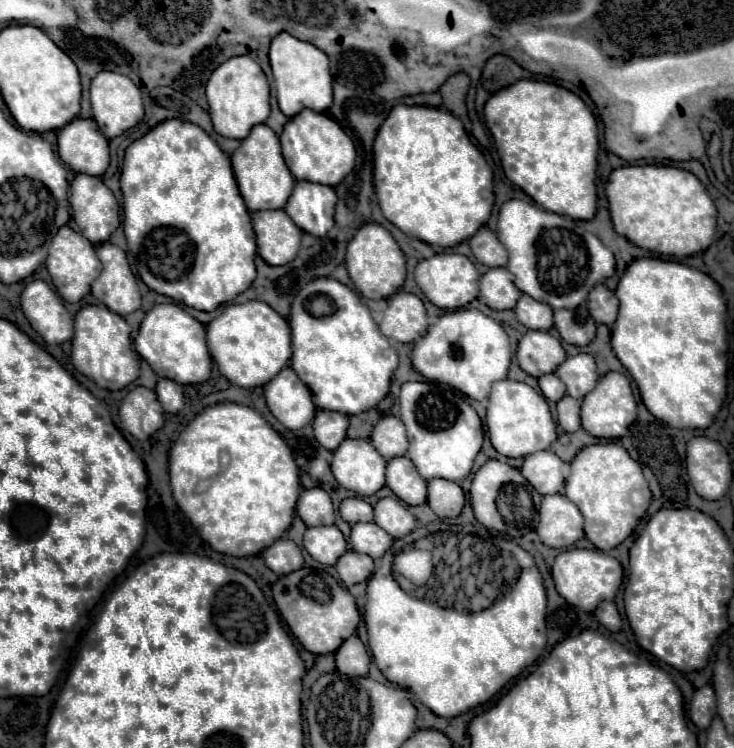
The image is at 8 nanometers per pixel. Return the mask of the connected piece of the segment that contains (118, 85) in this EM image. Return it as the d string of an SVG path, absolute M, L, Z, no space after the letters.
M101 71L97 77L91 81L91 107L93 107L93 119L97 121L99 129L111 139L121 135L123 131L135 127L143 119L143 101L141 101L141 91L137 85L119 73L113 71Z

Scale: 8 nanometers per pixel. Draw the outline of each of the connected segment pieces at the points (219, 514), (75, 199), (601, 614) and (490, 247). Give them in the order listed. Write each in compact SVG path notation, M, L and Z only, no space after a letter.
M237 403L207 407L189 423L170 450L169 476L177 505L187 513L203 541L233 557L257 555L275 543L289 529L301 491L299 468L283 437L253 407Z
M77 175L71 183L69 203L81 233L93 243L105 243L119 227L119 203L111 189L91 175Z
M607 601L607 603L601 603L595 611L595 617L599 619L599 623L603 627L607 627L609 631L619 631L621 629L621 617L619 617L619 611L615 607L613 601Z
M481 229L477 235L469 239L469 247L475 255L475 259L487 267L505 267L507 265L507 251L499 243L499 239L489 231Z

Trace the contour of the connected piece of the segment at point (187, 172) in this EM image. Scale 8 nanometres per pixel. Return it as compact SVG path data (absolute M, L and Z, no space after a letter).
M167 119L125 151L121 169L123 229L127 247L137 263L143 283L187 307L213 311L249 289L255 279L255 233L251 215L237 189L231 159L199 127L181 119Z

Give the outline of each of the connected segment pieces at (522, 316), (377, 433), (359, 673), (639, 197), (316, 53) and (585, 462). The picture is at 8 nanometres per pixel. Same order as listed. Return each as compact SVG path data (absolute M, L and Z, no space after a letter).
M521 295L517 307L515 307L517 321L525 325L527 329L539 329L549 331L553 327L553 311L547 307L547 303L535 301L529 295Z
M393 415L381 417L381 421L375 425L371 433L373 447L389 461L393 457L407 453L407 435L403 421Z
M353 635L351 639L343 641L343 645L339 647L339 651L335 653L335 663L337 663L337 671L351 675L351 677L363 677L369 671L369 653L365 649L365 645L361 643L361 639L357 635Z
M659 165L619 167L609 175L605 193L615 231L641 249L691 257L713 243L717 209L701 181L689 171Z
M279 33L271 41L269 51L275 87L277 87L277 101L279 109L285 117L295 117L301 109L313 109L325 113L333 103L333 89L331 89L331 73L329 73L329 59L327 55L311 43L299 41L289 33Z
M619 443L589 445L581 449L571 461L565 497L579 507L585 519L585 537L601 551L609 551L623 543L651 503L651 491L639 463L635 463Z

